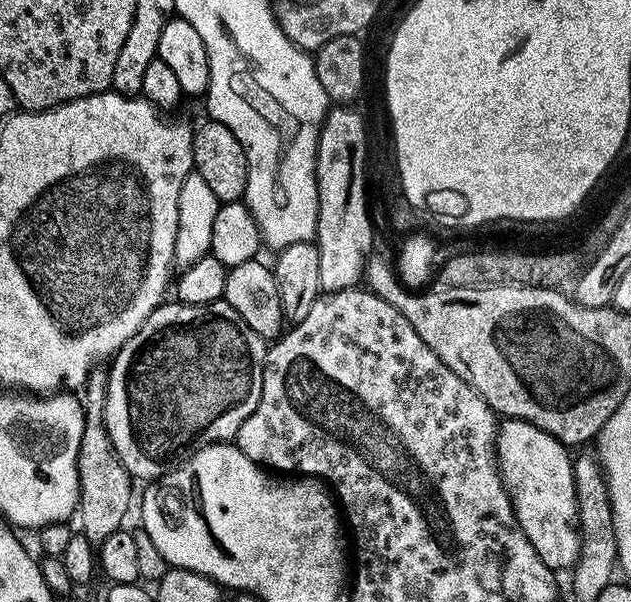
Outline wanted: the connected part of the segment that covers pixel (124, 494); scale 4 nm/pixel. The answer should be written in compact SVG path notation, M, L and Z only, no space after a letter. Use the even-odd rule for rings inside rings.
M95 368L87 375L87 379L81 389L81 402L83 404L83 431L81 449L78 450L78 479L79 479L79 506L77 517L81 519L80 532L90 541L91 545L98 545L109 534L122 528L123 519L126 517L131 499L133 497L133 477L128 473L113 449L109 441L108 430L104 423L104 405L107 396L108 375L104 368Z

